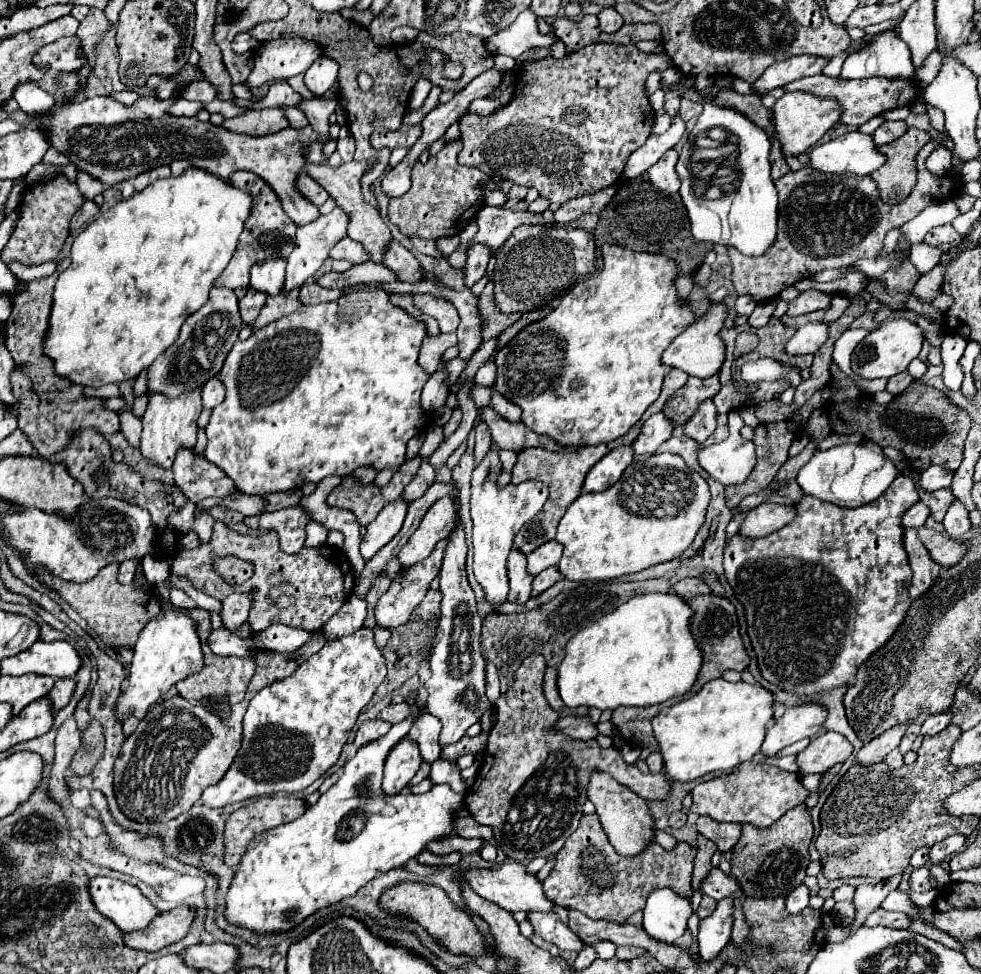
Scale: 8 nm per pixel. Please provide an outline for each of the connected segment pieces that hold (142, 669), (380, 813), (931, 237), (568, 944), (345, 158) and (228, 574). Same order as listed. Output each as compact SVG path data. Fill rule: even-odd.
M165 611L163 615L157 615L151 619L145 629L139 635L139 641L135 643L135 655L129 667L127 683L121 689L121 695L115 701L115 715L119 721L125 721L127 717L143 719L151 705L155 705L155 699L161 697L181 681L181 677L189 677L189 673L197 673L201 669L201 645L197 639L197 631L193 621L175 611Z
M411 713L405 721L391 725L389 733L383 735L381 741L373 741L373 745L361 747L357 755L345 763L337 782L299 819L291 821L289 825L279 825L275 829L259 833L255 839L249 841L235 869L231 887L225 895L227 923L251 929L257 935L289 933L319 909L339 903L345 897L353 897L363 885L367 885L375 877L417 857L429 841L455 833L453 817L457 809L465 809L465 795L453 793L449 785L433 785L431 791L423 795L401 793L391 797L381 791L383 759L387 759L389 751L403 737L407 737L415 717L417 713Z
M941 225L941 227L935 227L931 229L927 235L925 235L925 241L933 247L939 247L943 251L949 251L951 247L957 247L963 237L955 231L952 225Z
M553 911L549 913L529 913L529 923L533 925L535 935L541 939L555 943L559 949L567 951L581 951L585 945L581 945L581 939L561 921L561 917Z
M342 125L340 127L337 151L339 152L343 163L354 160L355 140L349 131L348 125Z
M219 557L219 559L215 559L215 569L221 577L225 577L233 585L247 581L253 575L253 565L247 563L247 561L241 561L237 557Z

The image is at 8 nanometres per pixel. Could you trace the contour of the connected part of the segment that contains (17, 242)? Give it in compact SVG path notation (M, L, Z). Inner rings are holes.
M57 175L49 181L41 181L29 185L21 199L21 219L17 229L13 231L9 243L5 245L1 257L5 263L21 261L25 265L41 265L45 261L53 261L61 251L67 235L69 235L69 221L83 205L83 197L75 183L69 183L65 177Z

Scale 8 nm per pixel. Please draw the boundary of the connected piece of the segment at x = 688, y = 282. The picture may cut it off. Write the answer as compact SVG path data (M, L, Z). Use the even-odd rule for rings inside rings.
M679 277L677 281L675 281L675 287L677 287L677 295L685 301L687 297L689 297L689 293L691 293L691 289L693 289L693 279L691 277Z

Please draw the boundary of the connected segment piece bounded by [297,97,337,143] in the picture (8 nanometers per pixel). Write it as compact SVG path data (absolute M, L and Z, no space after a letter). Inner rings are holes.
M313 97L313 99L301 99L301 103L297 105L297 109L301 109L307 119L309 125L321 135L319 141L325 143L329 137L329 115L335 112L337 101L335 99L327 99L327 97Z

